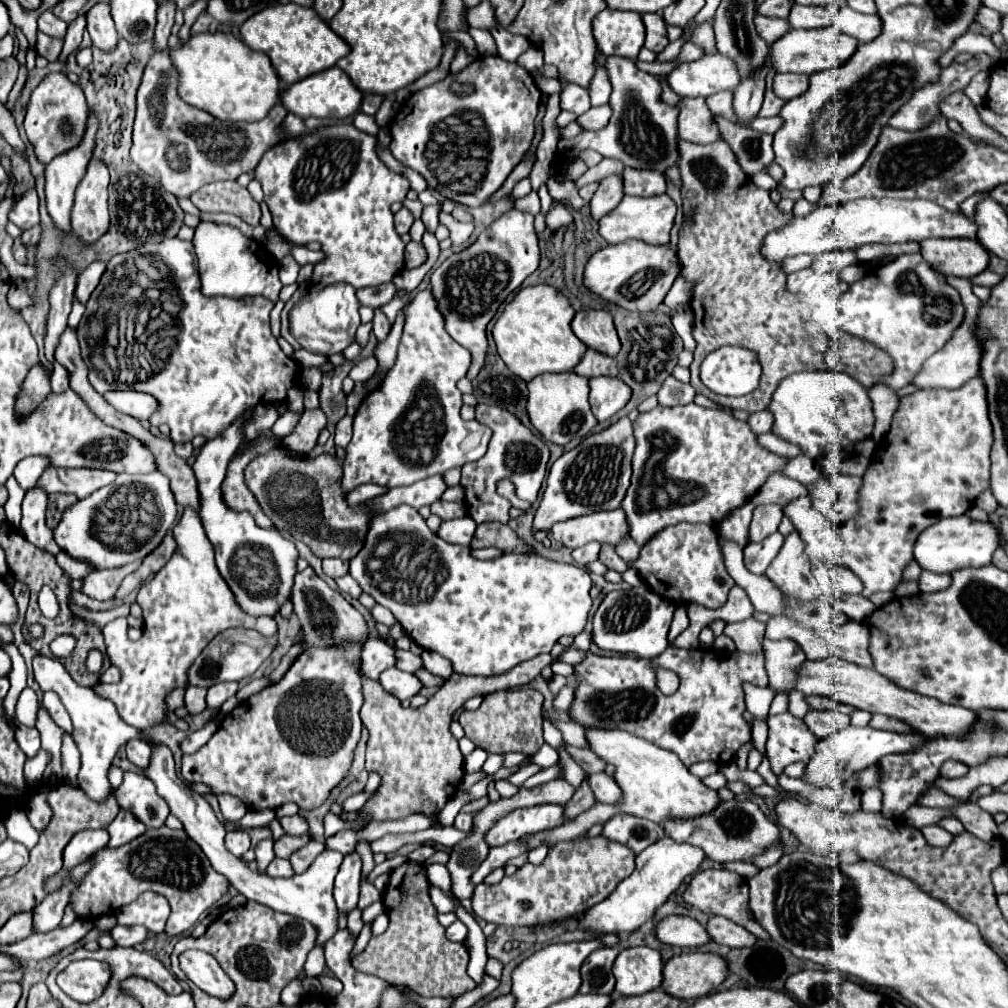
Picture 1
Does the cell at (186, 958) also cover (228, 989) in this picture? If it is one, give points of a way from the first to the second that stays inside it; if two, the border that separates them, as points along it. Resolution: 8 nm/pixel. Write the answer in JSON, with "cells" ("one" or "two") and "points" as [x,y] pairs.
{"cells":"one","points":[[192,971],[220,986]]}

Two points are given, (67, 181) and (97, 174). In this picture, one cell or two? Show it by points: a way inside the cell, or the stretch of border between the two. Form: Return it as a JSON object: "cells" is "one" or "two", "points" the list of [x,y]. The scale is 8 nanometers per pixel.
{"cells":"two","points":[[71,231],[70,215],[72,205],[74,204],[76,187],[78,187],[84,175],[86,175],[88,165],[93,158]]}

